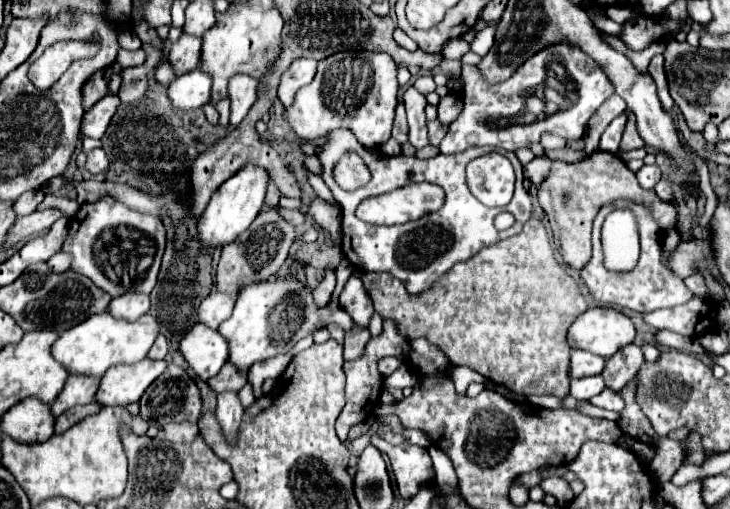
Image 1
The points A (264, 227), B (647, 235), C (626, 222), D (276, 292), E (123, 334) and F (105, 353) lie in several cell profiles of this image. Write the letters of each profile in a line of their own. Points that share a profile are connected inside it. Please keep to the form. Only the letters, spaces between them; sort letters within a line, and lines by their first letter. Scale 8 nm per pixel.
A
B
C
D
E F

